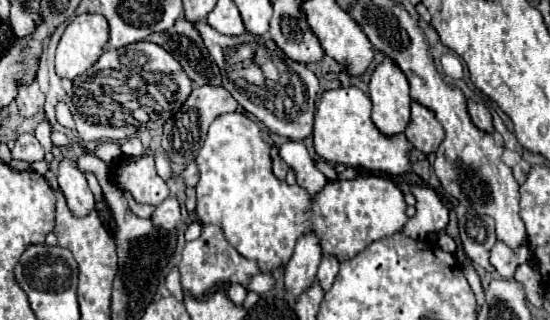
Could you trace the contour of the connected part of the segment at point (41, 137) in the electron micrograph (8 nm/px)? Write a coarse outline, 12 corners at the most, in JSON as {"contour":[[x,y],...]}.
{"contour":[[42,119],[36,127],[36,139],[46,149],[46,161],[52,159],[50,123]]}

